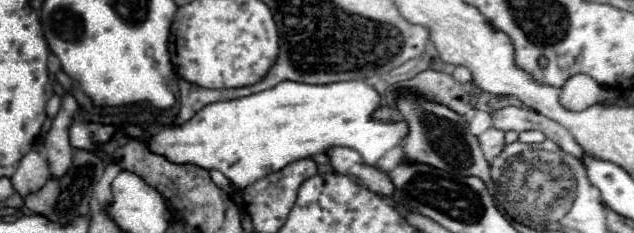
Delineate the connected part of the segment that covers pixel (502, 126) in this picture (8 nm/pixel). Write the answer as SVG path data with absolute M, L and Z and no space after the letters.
M506 106L506 108L492 112L492 126L504 132L506 130L524 132L524 130L532 130L532 116L538 116L538 114L528 108Z

